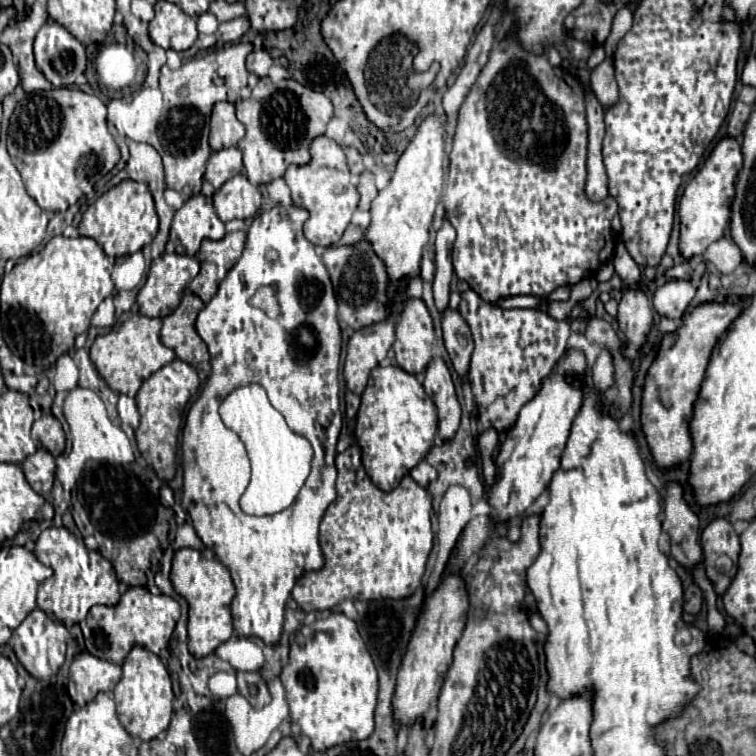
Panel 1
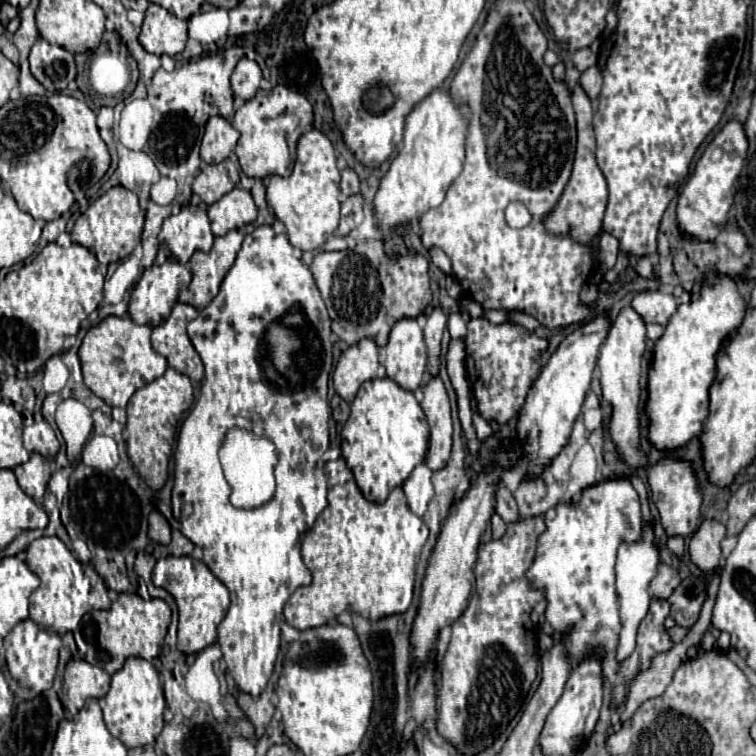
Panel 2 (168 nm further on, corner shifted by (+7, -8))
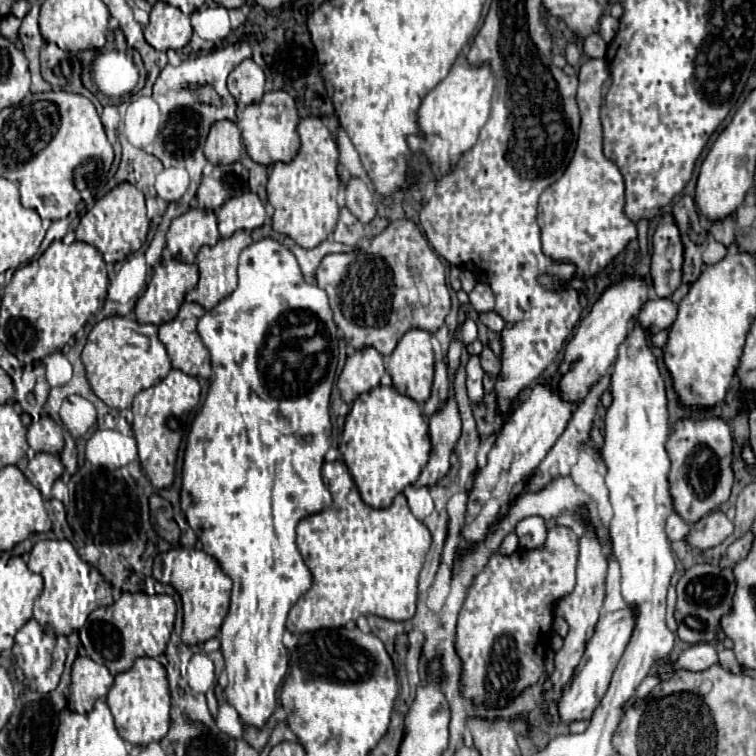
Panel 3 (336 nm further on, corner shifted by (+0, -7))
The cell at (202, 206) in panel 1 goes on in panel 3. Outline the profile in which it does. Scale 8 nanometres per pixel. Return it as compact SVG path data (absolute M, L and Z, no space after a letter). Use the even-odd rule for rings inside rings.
M189 209L171 221L167 231L167 249L175 259L195 263L197 251L203 245L215 245L219 239L215 213L209 209Z

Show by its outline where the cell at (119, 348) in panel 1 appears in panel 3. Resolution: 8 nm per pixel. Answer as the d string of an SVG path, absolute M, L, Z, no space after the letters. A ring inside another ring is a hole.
M134 313L127 316L113 315L99 321L81 351L81 361L87 371L89 385L93 393L109 407L127 409L133 403L133 397L159 383L171 371L171 361L167 357L165 345L157 337L155 325L141 325L135 320Z

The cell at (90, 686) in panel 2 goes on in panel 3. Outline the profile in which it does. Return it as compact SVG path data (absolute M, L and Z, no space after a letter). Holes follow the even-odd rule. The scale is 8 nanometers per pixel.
M77 657L71 669L71 681L68 708L85 714L93 709L97 699L109 693L113 675L105 665L99 665L89 657Z

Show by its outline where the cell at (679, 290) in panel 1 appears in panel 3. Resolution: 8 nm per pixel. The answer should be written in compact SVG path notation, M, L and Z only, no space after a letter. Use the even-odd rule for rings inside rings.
M651 299L639 313L639 323L647 333L669 329L677 317L677 307L669 299Z

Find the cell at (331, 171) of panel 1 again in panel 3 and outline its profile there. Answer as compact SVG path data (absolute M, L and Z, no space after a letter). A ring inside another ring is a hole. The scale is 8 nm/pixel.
M305 117L297 123L297 133L301 137L299 153L289 163L275 163L269 173L267 199L273 205L273 229L291 237L301 247L315 247L327 235L333 233L339 217L337 191L341 187L337 173L337 143L331 131L323 125L319 117Z

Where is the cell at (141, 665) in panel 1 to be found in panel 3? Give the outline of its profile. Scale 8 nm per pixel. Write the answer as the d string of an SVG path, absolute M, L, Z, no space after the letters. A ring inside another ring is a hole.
M139 657L129 671L119 673L115 677L113 687L107 693L107 705L115 717L119 735L127 743L145 747L153 741L161 741L169 729L169 707L171 707L165 667L157 659Z

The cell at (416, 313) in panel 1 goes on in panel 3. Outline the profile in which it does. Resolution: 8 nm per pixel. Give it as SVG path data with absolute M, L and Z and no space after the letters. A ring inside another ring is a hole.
M423 329L407 331L397 343L387 365L391 381L395 379L393 387L397 387L401 395L409 395L411 399L417 399L417 403L423 403L431 395L433 371L435 359L431 335Z

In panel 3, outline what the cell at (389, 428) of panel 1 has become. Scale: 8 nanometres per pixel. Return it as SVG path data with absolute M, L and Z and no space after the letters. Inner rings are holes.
M379 385L353 401L343 427L339 451L361 499L375 509L389 507L397 493L417 481L429 459L431 443L427 419L423 417L419 403L407 395L399 395L393 387Z

